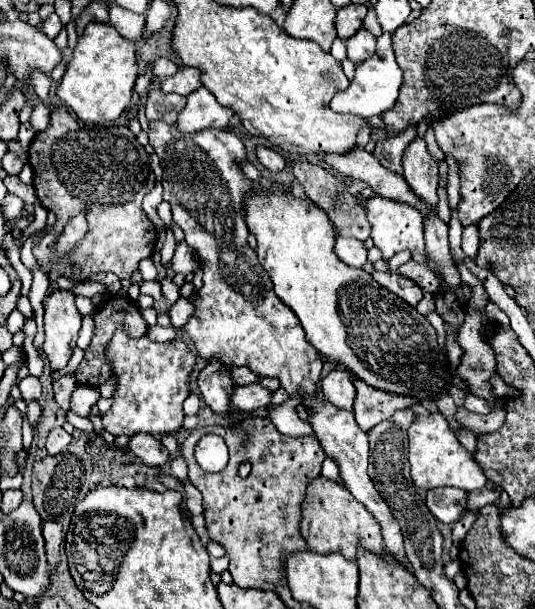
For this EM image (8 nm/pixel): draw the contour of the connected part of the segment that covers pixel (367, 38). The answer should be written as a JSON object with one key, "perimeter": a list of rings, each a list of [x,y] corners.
{"perimeter":[[[361,27],[353,37],[347,39],[349,59],[351,59],[355,65],[361,63],[365,57],[369,57],[369,53],[373,53],[375,41],[377,41],[377,39],[375,39],[365,27]]]}

